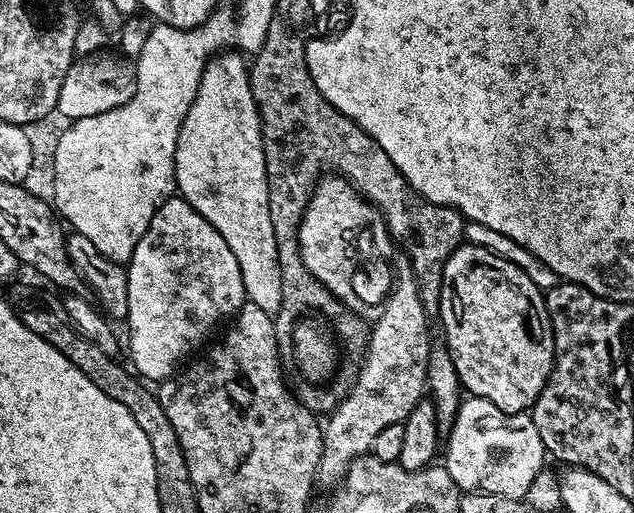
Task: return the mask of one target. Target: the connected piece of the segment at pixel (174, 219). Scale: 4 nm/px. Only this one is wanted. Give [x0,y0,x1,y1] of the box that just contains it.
[125,197,247,381]

